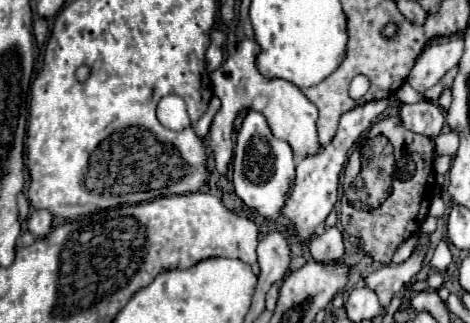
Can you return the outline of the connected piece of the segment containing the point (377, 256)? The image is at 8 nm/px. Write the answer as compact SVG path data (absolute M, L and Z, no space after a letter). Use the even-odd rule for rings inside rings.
M389 116L371 126L367 132L371 138L385 136L393 146L393 164L397 170L397 178L393 178L393 186L385 182L385 178L377 178L377 210L357 210L349 198L341 198L341 226L347 234L357 236L365 254L369 254L375 262L389 264L395 250L405 242L411 234L417 234L423 220L427 218L429 204L435 192L435 172L433 172L433 150L435 144L431 138L405 130L397 116ZM405 174L405 178L401 178Z

